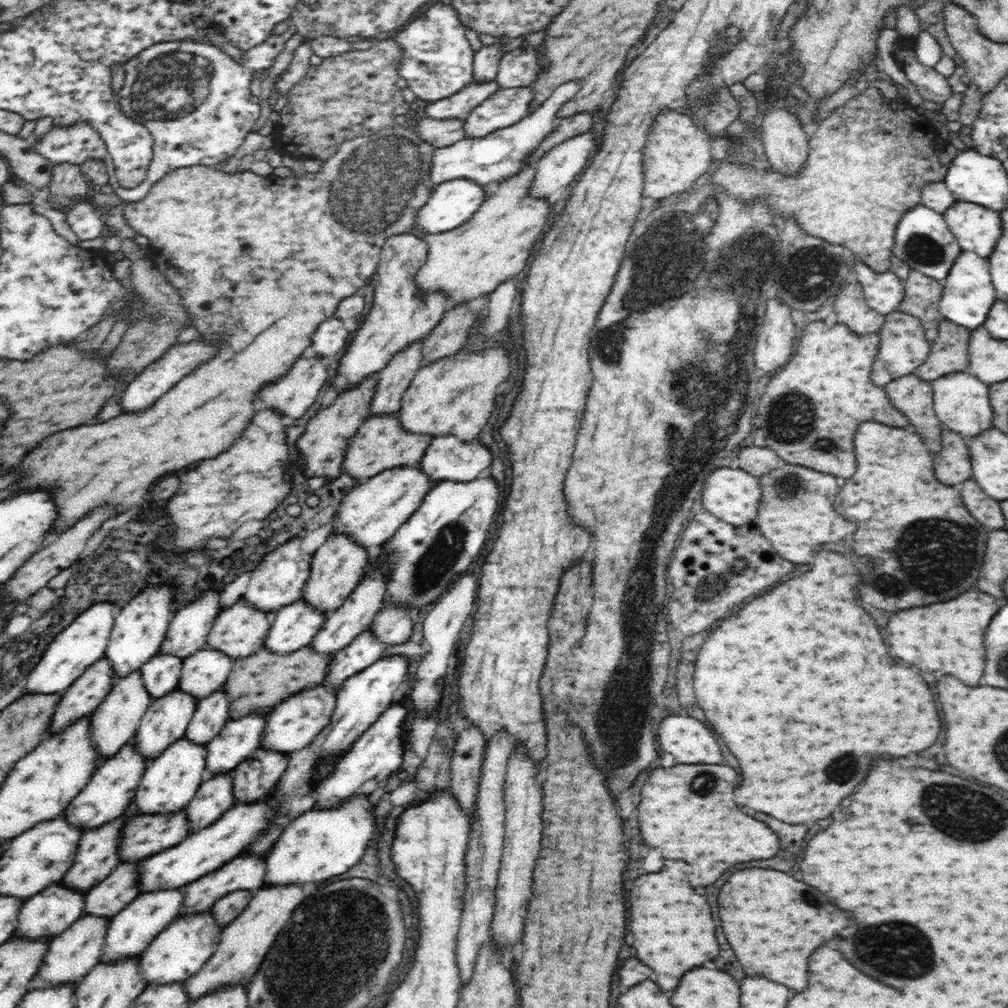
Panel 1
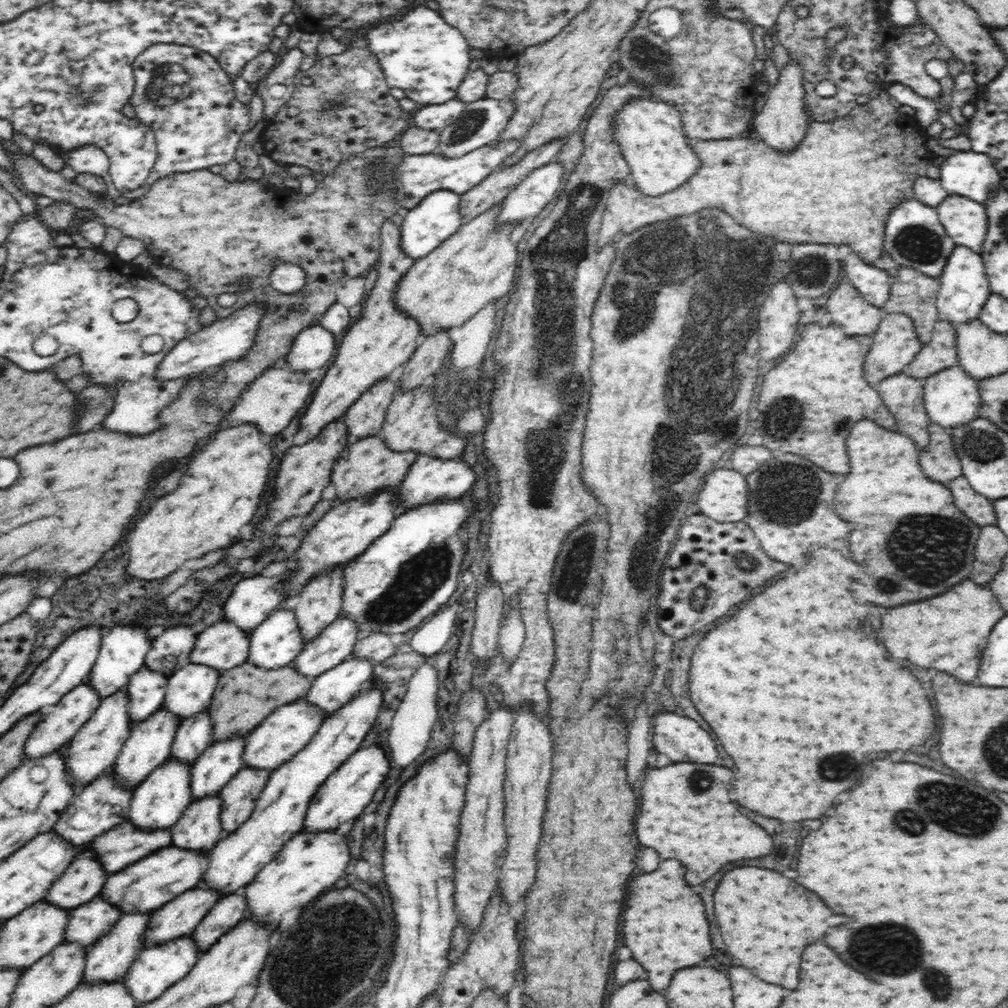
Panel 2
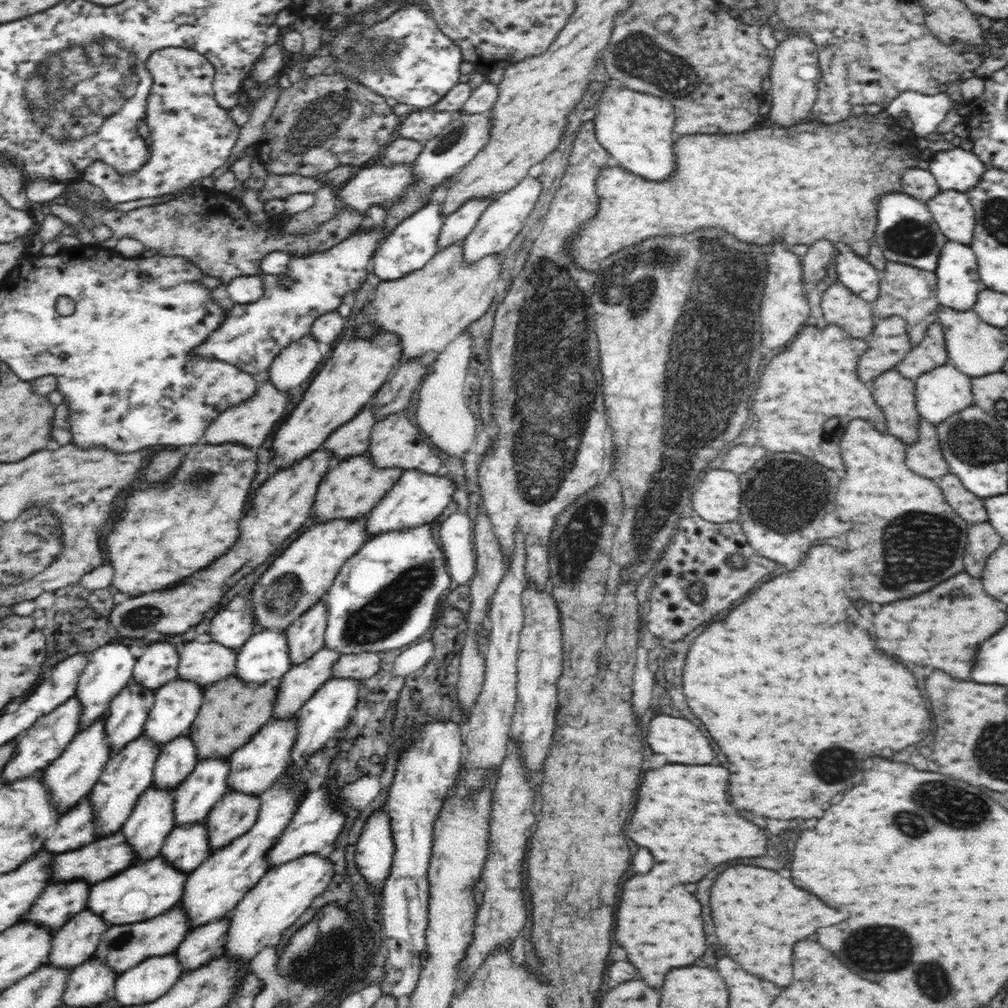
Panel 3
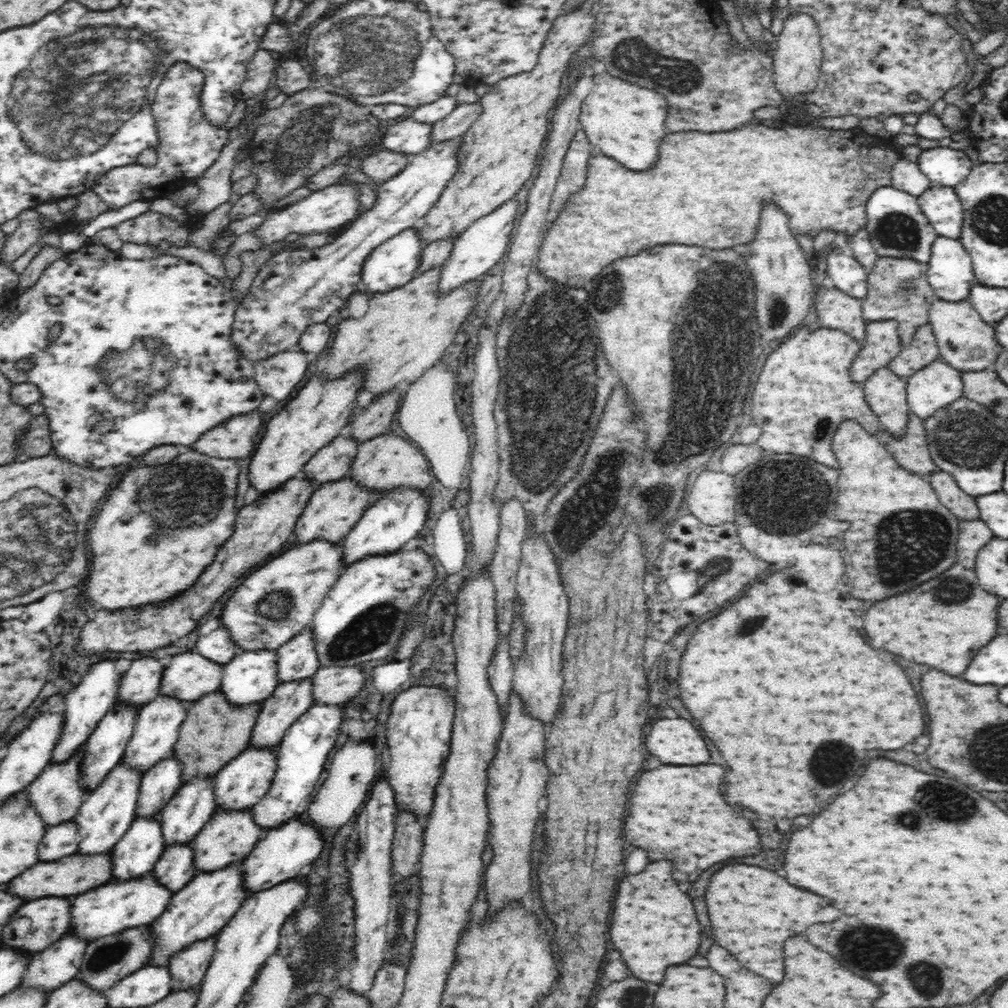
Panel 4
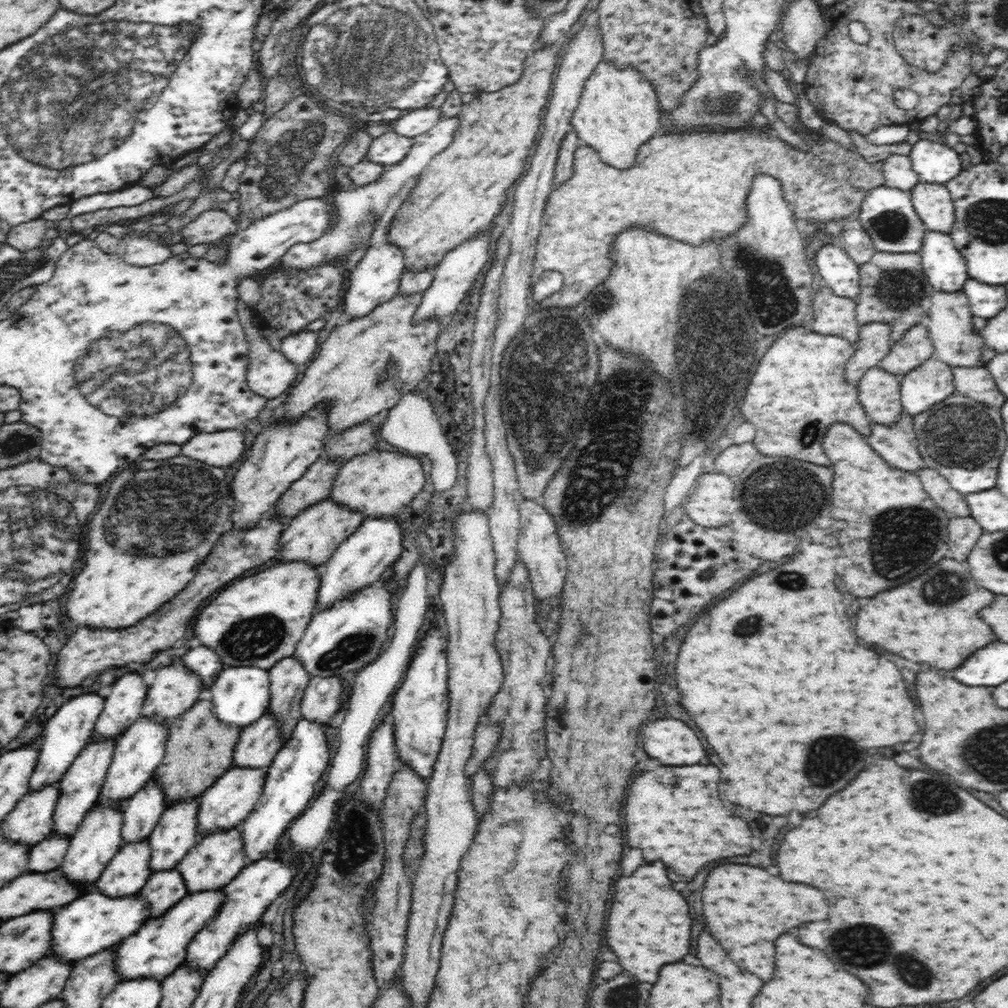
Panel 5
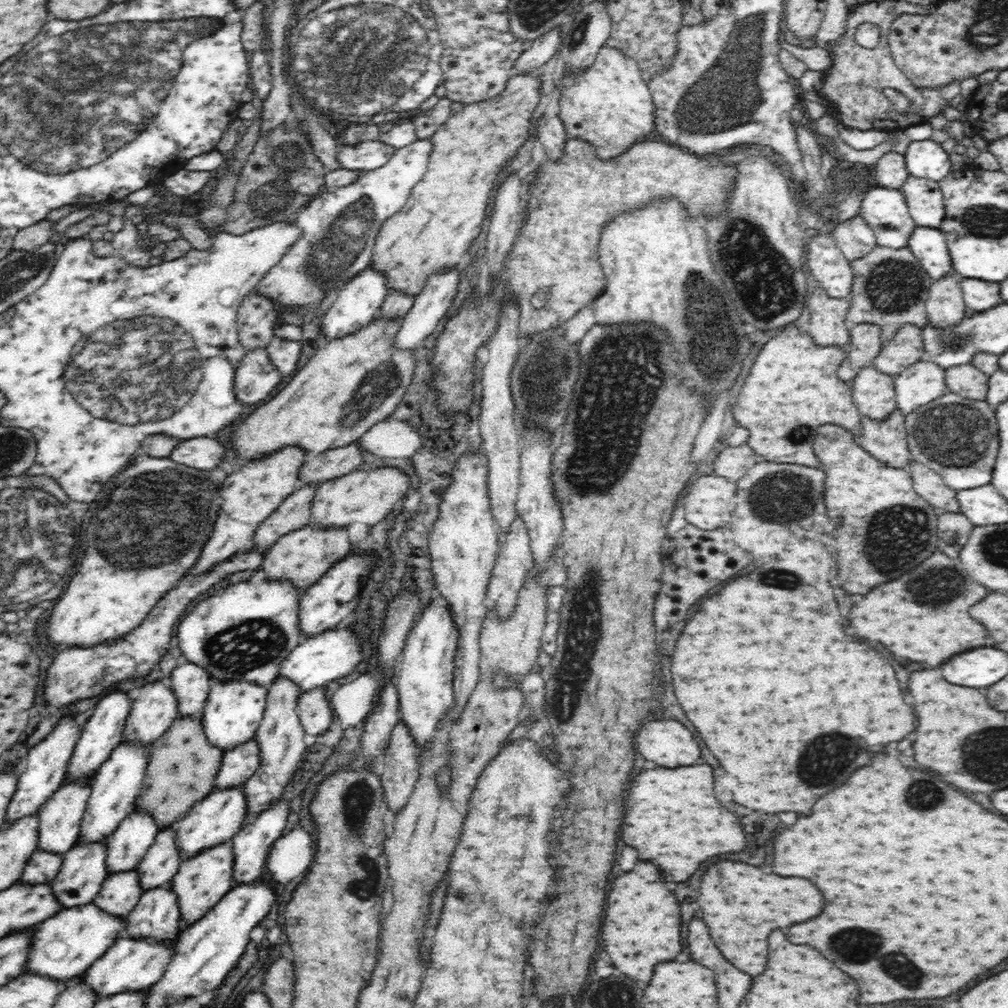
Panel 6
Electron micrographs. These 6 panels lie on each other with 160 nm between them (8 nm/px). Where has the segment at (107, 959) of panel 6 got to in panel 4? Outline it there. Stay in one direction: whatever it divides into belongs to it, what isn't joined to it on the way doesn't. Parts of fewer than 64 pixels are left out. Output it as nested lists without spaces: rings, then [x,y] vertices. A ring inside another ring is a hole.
[[[243,861],[230,864],[222,870],[196,873],[182,890],[172,895],[166,910],[148,925],[153,936],[153,951],[147,964],[169,966],[172,954],[208,936],[217,935],[226,926],[248,897],[248,892],[243,887],[242,865]]]

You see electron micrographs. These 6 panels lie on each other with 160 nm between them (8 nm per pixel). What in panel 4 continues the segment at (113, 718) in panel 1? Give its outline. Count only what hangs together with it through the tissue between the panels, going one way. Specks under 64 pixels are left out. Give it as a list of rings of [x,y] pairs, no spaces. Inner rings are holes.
[[[85,744],[78,748],[78,752],[66,762],[60,764],[49,764],[26,788],[28,801],[39,814],[43,824],[56,826],[64,822],[72,821],[86,796],[85,786],[81,785],[81,760]]]

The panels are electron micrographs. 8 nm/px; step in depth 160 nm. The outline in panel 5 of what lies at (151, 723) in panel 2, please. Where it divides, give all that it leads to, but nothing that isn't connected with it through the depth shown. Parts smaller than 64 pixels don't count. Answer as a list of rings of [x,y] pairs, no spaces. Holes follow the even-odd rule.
[[[122,802],[110,804],[108,808],[99,808],[96,803],[93,808],[86,812],[84,820],[80,822],[76,834],[69,840],[66,856],[63,858],[61,871],[63,875],[77,884],[83,886],[84,893],[90,893],[95,889],[94,884],[100,878],[108,862],[116,856],[116,853],[123,846],[121,828],[123,825],[123,806]]]

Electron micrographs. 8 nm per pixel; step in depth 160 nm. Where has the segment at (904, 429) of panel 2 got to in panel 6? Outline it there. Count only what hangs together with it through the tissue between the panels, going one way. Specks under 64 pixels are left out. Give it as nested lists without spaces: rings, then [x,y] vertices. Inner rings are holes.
[[[866,366],[852,379],[852,396],[858,412],[874,420],[885,419],[897,408],[893,377]]]

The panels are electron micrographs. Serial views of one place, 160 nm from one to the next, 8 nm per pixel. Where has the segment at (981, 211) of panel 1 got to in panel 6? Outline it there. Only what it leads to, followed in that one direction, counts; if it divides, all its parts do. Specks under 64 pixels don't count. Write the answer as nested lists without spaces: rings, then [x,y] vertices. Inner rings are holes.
[[[910,177],[900,189],[917,226],[938,229],[945,215],[944,197],[938,181]]]

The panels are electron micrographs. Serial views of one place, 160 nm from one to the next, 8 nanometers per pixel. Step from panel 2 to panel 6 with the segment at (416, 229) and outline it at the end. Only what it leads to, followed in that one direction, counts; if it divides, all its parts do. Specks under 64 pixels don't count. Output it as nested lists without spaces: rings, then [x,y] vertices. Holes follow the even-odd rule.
[[[364,268],[352,277],[346,286],[339,289],[338,296],[329,311],[319,320],[318,330],[322,336],[328,336],[328,340],[342,338],[348,334],[354,334],[361,328],[370,325],[372,320],[381,316],[381,306],[390,292],[386,286],[385,274],[373,268]]]

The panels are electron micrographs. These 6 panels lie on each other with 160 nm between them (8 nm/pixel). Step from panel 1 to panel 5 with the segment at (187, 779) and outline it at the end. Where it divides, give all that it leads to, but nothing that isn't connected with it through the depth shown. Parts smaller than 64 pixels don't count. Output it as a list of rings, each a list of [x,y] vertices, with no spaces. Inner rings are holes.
[[[148,839],[123,844],[94,884],[95,889],[106,894],[108,898],[139,894],[153,873],[149,867],[150,857]]]

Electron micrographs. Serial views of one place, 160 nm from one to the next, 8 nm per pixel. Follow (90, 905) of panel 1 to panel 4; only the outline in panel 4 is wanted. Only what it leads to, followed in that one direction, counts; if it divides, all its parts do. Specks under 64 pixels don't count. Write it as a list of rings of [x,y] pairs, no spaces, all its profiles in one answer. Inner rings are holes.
[[[66,932],[46,950],[31,956],[19,986],[51,993],[78,976],[87,940]]]

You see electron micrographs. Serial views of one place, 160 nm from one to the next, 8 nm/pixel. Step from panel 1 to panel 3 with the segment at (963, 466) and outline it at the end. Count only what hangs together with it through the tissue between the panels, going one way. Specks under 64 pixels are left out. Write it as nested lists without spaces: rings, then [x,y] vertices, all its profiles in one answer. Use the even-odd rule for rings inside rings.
[[[921,417],[918,438],[906,450],[906,466],[926,478],[938,478],[948,474],[948,464],[942,458],[935,424]]]

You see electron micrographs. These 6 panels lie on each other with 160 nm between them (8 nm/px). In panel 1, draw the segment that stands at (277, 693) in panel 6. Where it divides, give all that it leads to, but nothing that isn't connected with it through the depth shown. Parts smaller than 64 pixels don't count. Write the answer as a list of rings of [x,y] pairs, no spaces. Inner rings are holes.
[[[330,534],[312,556],[310,574],[301,598],[312,608],[328,615],[338,610],[344,604],[344,600],[359,586],[371,551],[354,543],[352,537]]]

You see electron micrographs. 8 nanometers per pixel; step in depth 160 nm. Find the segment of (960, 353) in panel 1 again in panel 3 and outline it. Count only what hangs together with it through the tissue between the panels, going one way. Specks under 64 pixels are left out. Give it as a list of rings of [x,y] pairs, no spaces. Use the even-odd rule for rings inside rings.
[[[932,323],[922,342],[913,346],[910,352],[895,366],[904,378],[917,379],[921,374],[948,363],[947,348],[942,325]]]

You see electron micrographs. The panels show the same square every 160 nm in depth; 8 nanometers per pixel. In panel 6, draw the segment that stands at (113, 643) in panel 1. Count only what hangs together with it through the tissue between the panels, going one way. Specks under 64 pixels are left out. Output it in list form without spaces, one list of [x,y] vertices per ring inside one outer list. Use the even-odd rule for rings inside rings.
[[[71,713],[58,720],[52,732],[48,736],[33,746],[24,758],[18,774],[17,787],[12,802],[8,804],[5,820],[18,820],[24,816],[37,814],[41,807],[53,796],[54,792],[60,788],[65,780],[67,766],[74,752],[77,740],[79,739],[81,728],[86,722],[87,714],[80,715]]]

